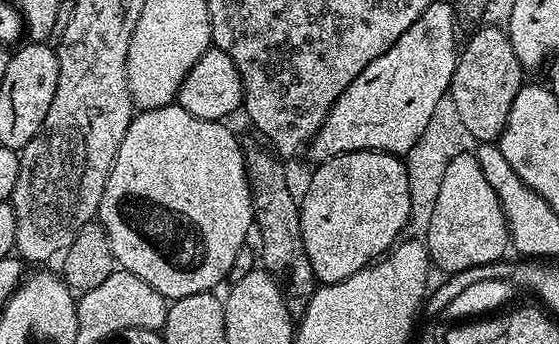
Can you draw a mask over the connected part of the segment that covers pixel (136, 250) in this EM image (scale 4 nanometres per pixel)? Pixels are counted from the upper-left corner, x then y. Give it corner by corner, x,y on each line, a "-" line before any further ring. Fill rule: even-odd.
178,103
136,112
125,131
125,139
121,139
121,147
117,151
111,174
105,183
97,220
109,235
116,266
128,269
130,273
137,275
137,279
145,279
145,283
149,283
153,291
161,291
165,298
178,299
198,293
209,293
216,288
214,285
224,284
227,281
229,267
233,267
233,259
237,259
237,251
241,251
241,247
248,244
247,236
250,233
252,236
255,212
251,202
251,185
247,181
245,149
244,146
239,146
238,139
225,126
223,121
197,119
197,115
189,115
189,111
182,109

